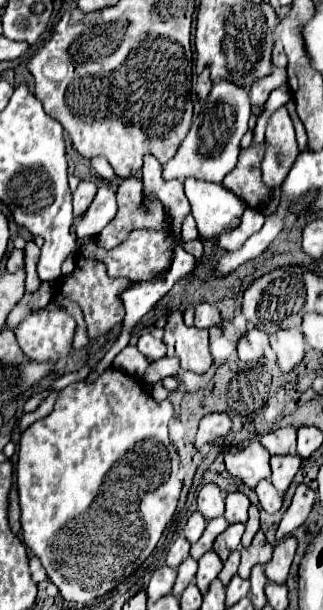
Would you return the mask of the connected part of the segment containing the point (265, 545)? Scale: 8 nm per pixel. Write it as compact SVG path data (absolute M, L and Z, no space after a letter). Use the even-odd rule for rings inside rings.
M258 531L252 545L248 549L242 549L242 563L240 563L240 569L238 569L238 575L242 579L248 579L250 577L250 569L254 565L266 565L272 557L272 545L266 541L264 533Z

